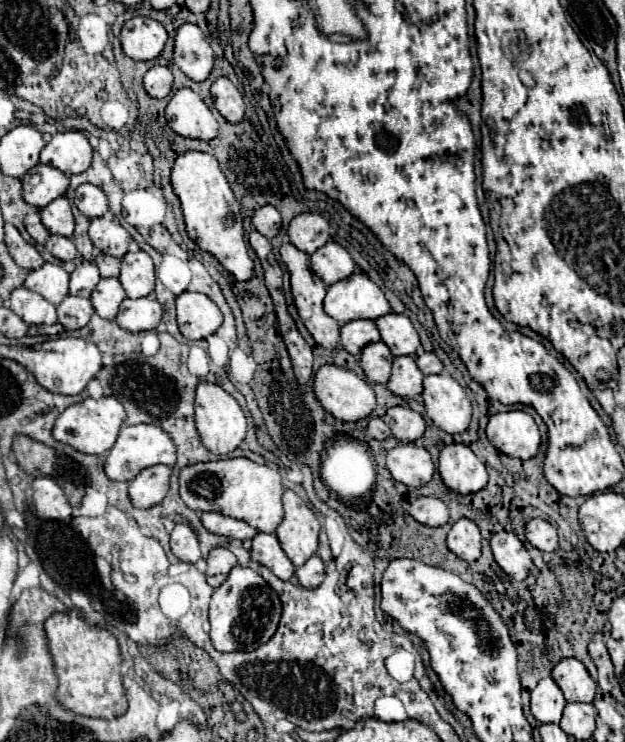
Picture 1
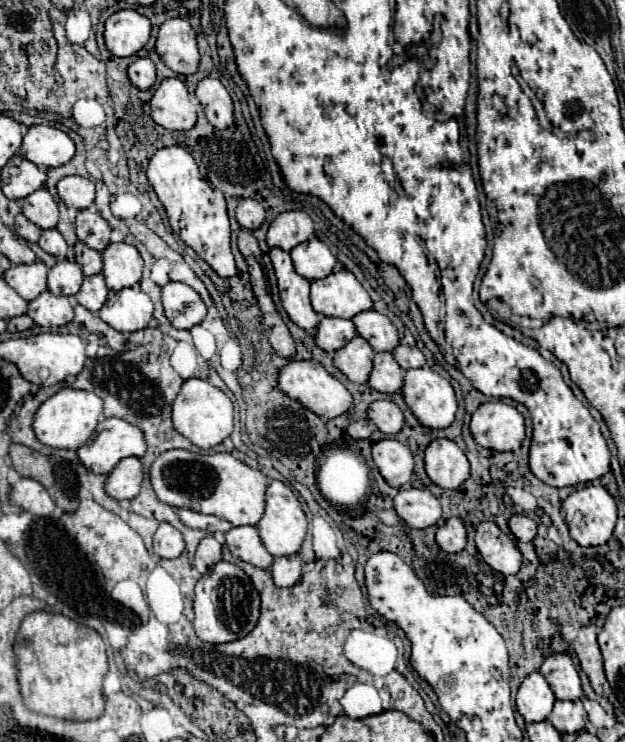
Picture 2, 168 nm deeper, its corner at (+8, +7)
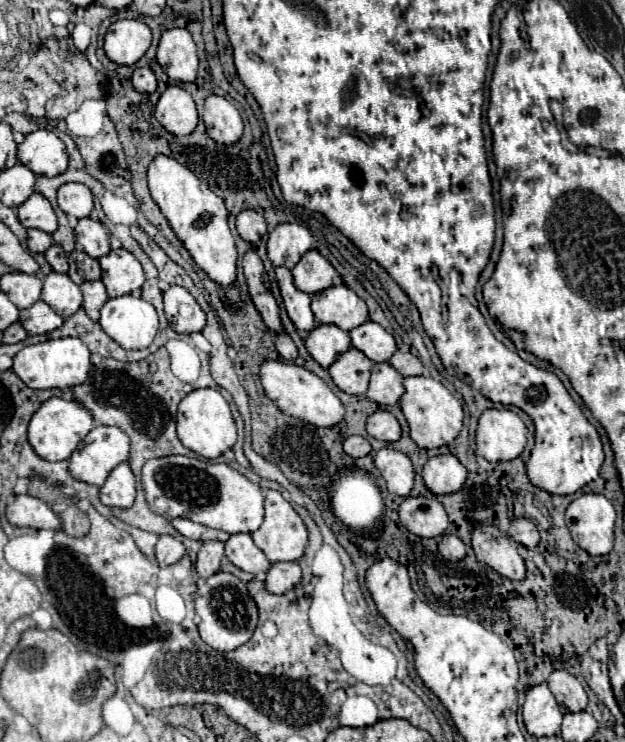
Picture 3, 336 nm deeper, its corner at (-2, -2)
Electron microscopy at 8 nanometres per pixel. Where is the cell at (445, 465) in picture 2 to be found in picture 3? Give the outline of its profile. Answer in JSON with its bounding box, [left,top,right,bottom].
[422,455,466,495]

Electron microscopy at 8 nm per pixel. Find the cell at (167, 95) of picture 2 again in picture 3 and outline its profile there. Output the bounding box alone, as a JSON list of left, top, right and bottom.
[154,85,198,135]

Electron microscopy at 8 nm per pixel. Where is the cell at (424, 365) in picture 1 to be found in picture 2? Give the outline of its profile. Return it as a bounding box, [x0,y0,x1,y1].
[394,346,426,370]

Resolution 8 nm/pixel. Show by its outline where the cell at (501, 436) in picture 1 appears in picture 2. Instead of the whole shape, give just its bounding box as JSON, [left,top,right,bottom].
[470,402,526,452]

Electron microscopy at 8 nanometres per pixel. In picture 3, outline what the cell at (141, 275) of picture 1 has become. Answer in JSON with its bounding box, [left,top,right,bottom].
[98,249,144,297]

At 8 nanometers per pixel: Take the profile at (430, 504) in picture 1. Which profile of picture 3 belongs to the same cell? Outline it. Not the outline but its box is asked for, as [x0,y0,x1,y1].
[398,497,448,537]

